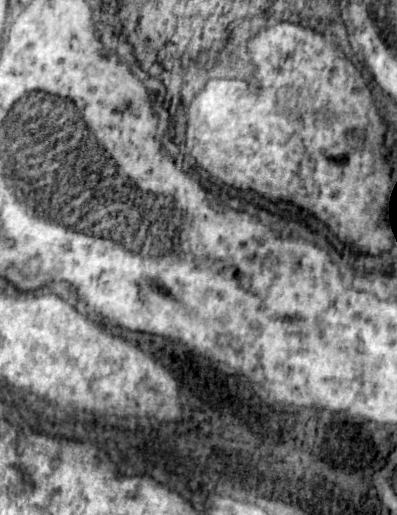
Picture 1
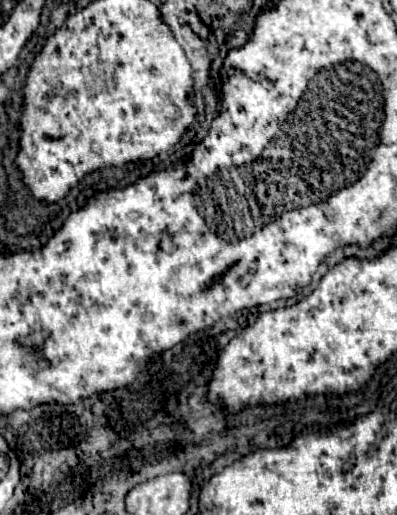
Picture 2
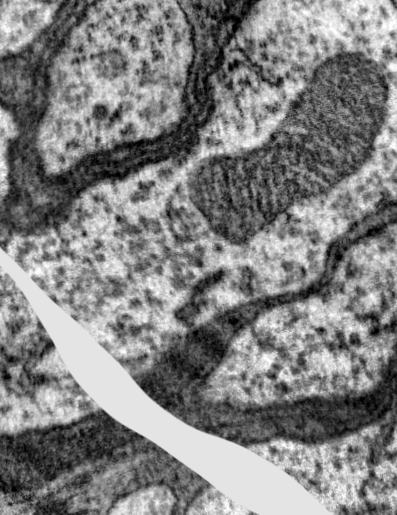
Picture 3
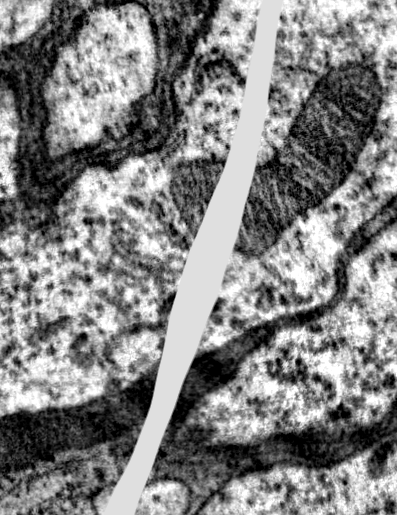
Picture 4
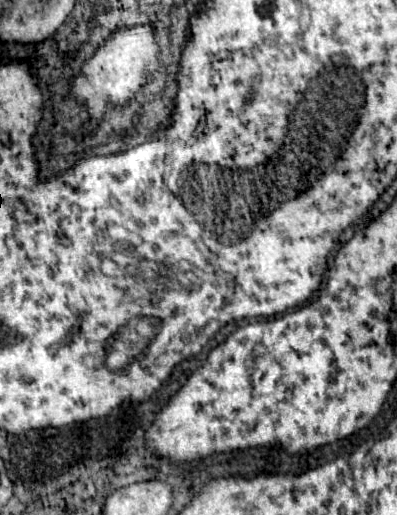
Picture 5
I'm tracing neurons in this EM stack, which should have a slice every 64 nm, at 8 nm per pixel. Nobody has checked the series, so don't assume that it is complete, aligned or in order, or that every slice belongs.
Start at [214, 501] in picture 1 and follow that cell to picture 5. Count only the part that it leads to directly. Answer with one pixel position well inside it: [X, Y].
[130, 513]

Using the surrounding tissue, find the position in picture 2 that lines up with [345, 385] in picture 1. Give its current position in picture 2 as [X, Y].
[54, 364]

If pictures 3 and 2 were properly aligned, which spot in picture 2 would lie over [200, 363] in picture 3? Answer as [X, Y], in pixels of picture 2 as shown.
[187, 378]

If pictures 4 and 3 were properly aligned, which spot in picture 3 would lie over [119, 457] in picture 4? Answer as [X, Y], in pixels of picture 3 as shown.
[122, 472]

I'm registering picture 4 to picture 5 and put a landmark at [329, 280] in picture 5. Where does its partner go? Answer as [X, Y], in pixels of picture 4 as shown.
[346, 284]

